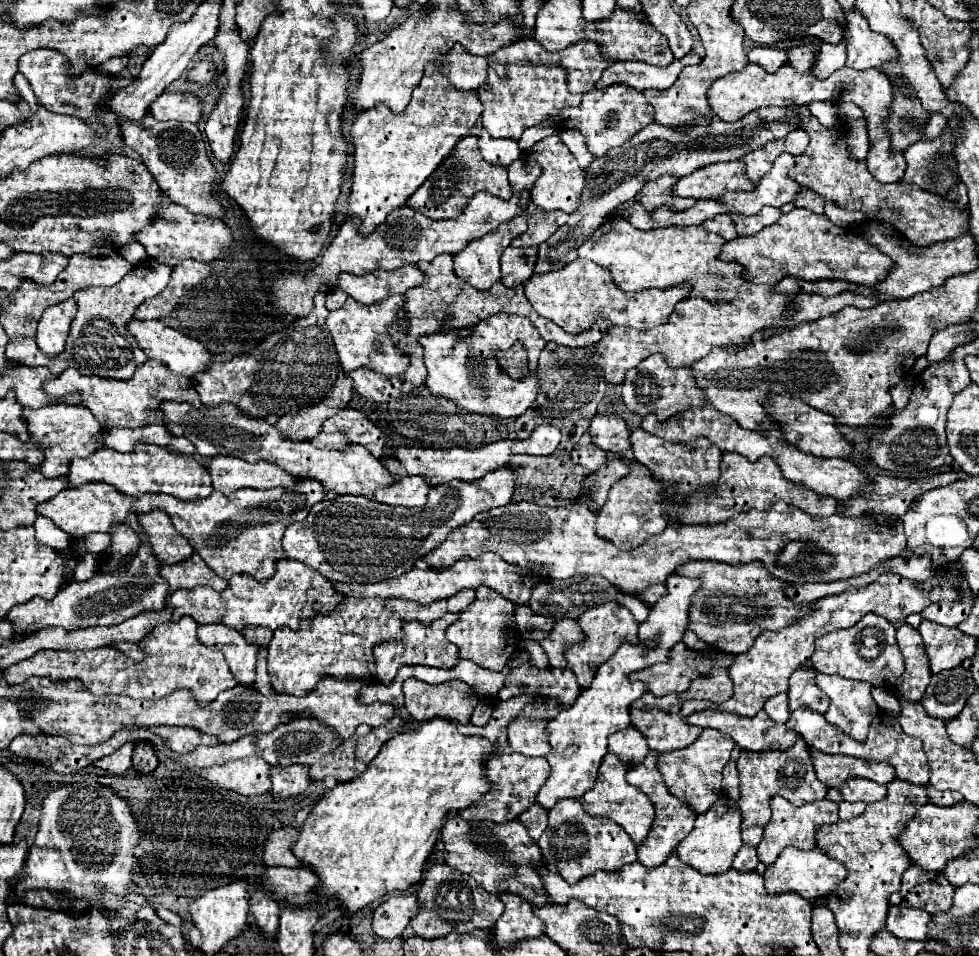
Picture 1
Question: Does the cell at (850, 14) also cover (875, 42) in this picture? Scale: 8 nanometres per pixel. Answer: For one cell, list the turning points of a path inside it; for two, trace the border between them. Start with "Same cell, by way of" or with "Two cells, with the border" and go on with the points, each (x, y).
Same cell, by way of (862, 39)

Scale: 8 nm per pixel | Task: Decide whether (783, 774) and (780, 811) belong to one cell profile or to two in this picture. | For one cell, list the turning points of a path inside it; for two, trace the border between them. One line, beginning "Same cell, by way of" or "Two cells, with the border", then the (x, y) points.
Two cells, with the border (764, 828), (771, 820), (769, 801), (775, 795), (784, 797), (789, 803), (797, 807), (826, 798)

